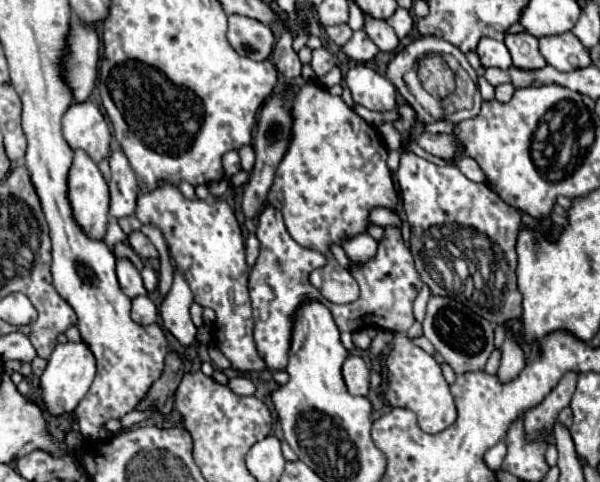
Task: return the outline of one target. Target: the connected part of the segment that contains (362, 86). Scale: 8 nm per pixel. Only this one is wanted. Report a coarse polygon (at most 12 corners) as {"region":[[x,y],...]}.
{"region":[[365,65],[345,81],[355,103],[371,111],[393,111],[393,83]]}

